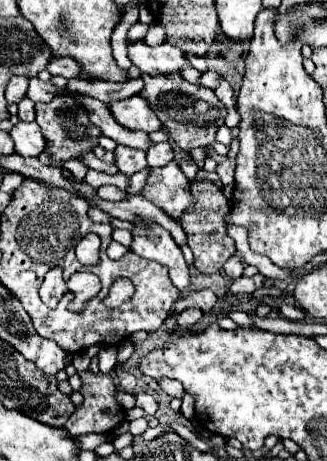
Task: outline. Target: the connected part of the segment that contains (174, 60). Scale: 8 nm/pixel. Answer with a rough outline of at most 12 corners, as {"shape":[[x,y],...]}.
{"shape":[[130,43],[128,57],[148,75],[180,73],[190,65],[168,43]]}

